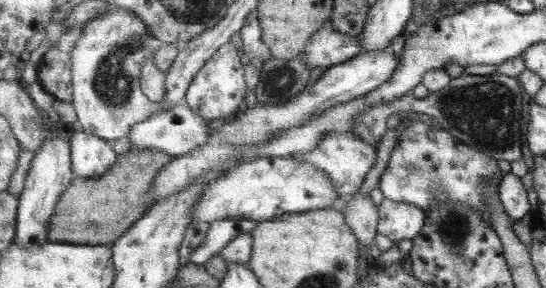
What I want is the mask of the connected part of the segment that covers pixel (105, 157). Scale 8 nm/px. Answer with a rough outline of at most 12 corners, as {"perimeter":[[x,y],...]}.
{"perimeter":[[76,128],[73,146],[76,178],[100,179],[119,155],[112,143]]}

